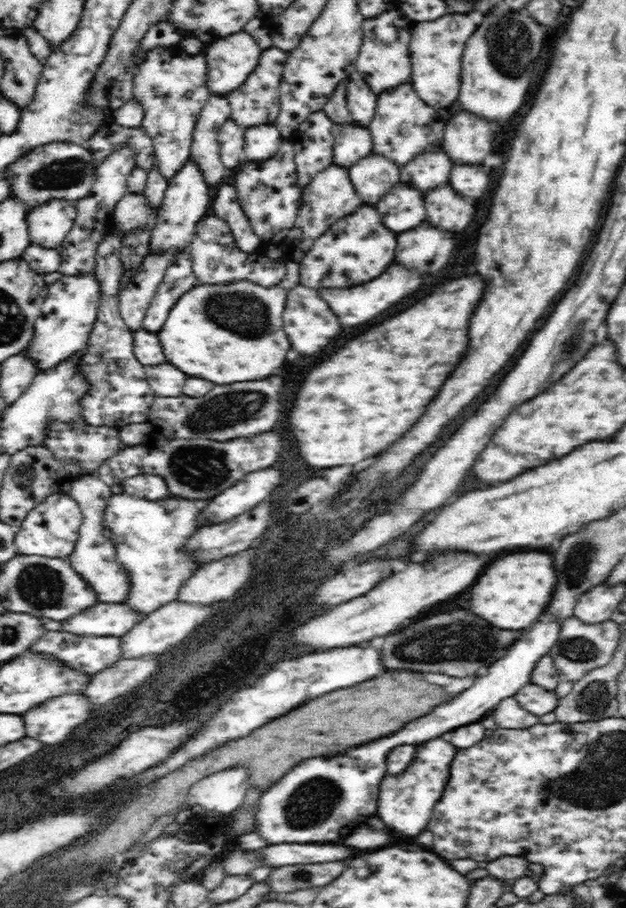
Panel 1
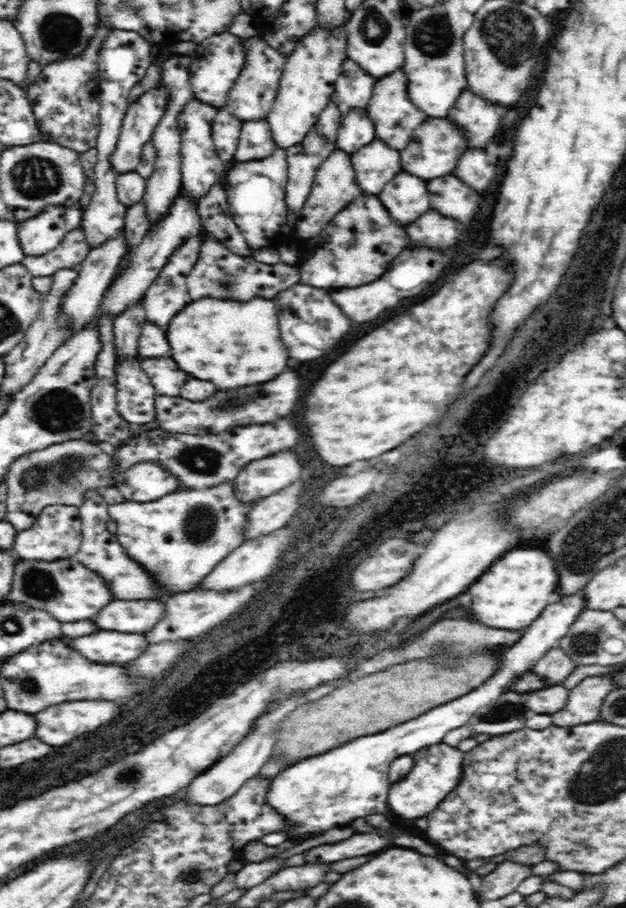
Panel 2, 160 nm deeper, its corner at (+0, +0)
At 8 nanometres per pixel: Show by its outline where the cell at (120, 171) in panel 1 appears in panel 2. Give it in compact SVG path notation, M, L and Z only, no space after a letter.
M160 82L150 91L142 93L134 103L129 104L128 111L123 119L119 141L115 146L114 154L111 156L111 165L114 167L116 174L137 170L141 162L143 146L151 140L152 133L156 131L156 126L166 116L170 102L172 102L172 93L163 82Z

